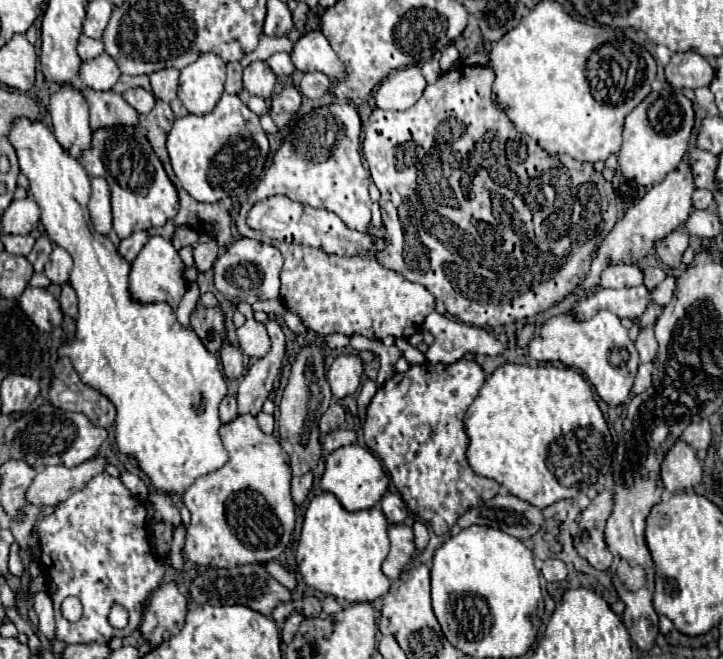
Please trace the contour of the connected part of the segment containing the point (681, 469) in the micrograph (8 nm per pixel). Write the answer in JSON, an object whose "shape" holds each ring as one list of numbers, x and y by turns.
{"shape":[[682,439,670,449,662,463,662,481,666,491,672,495,696,487,702,481,702,465,696,451]]}

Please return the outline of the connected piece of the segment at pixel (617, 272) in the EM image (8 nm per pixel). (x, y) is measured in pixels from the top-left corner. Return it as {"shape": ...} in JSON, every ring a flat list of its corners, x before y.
{"shape":[[610,265,602,271,598,287,636,287,642,285,642,269,638,265]]}

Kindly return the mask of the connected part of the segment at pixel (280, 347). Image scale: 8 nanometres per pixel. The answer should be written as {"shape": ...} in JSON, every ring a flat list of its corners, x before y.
{"shape":[[270,319,268,325,268,335,272,341,270,351,256,359,248,371,244,373,244,377,240,377,240,387,238,387,238,413,250,413,250,415,258,415,262,411,262,403,268,397,268,391,274,385,274,379,282,367,282,359,284,359,284,351,286,351,286,339,284,333,280,329,280,325]]}

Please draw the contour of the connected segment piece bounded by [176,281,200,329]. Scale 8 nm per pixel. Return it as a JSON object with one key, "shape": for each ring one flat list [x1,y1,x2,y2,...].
{"shape":[[197,282,189,283,186,295,184,295,184,299,180,301,180,305,178,305,178,309,176,309,176,319,178,319,178,323,180,323,184,329,190,325,190,313,192,313,192,309,196,307,198,297,200,297,200,290]]}

